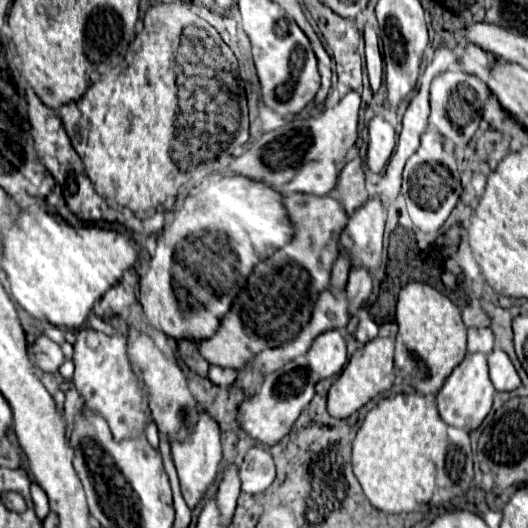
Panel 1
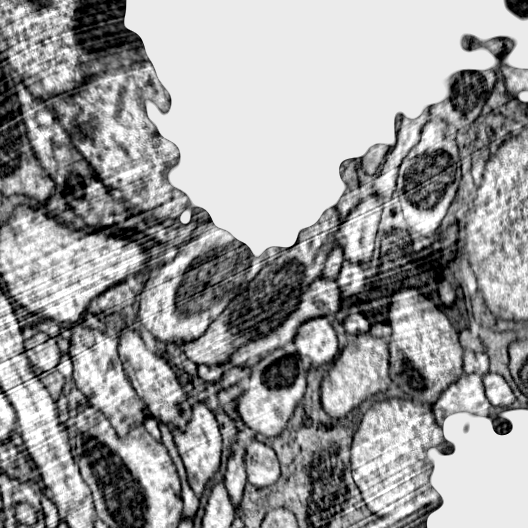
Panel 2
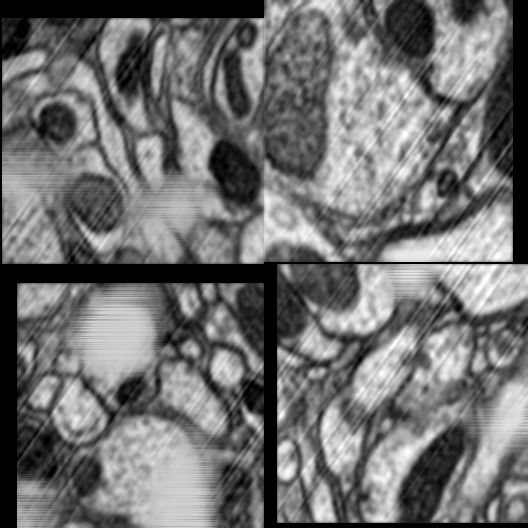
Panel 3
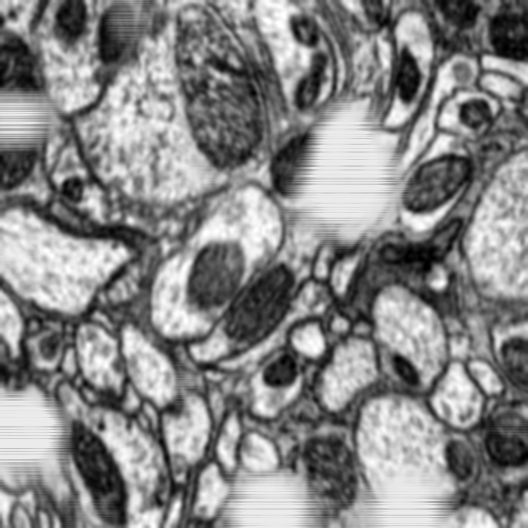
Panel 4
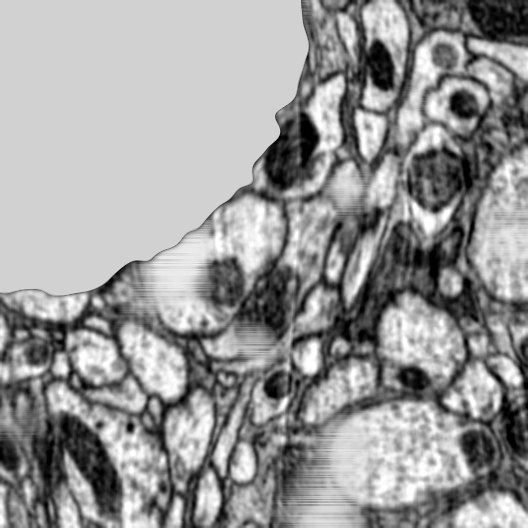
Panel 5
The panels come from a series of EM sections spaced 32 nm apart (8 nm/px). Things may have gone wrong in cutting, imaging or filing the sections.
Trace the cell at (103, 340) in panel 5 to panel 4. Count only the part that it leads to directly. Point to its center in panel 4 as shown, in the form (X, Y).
(99, 358)

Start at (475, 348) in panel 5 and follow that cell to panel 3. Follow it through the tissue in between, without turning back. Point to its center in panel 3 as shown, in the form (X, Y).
(68, 363)

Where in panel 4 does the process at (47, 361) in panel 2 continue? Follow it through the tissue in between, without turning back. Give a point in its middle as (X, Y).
(46, 352)

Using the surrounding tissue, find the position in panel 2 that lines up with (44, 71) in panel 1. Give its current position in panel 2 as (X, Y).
(30, 57)

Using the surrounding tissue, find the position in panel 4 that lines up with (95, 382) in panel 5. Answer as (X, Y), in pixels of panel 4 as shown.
(97, 381)

